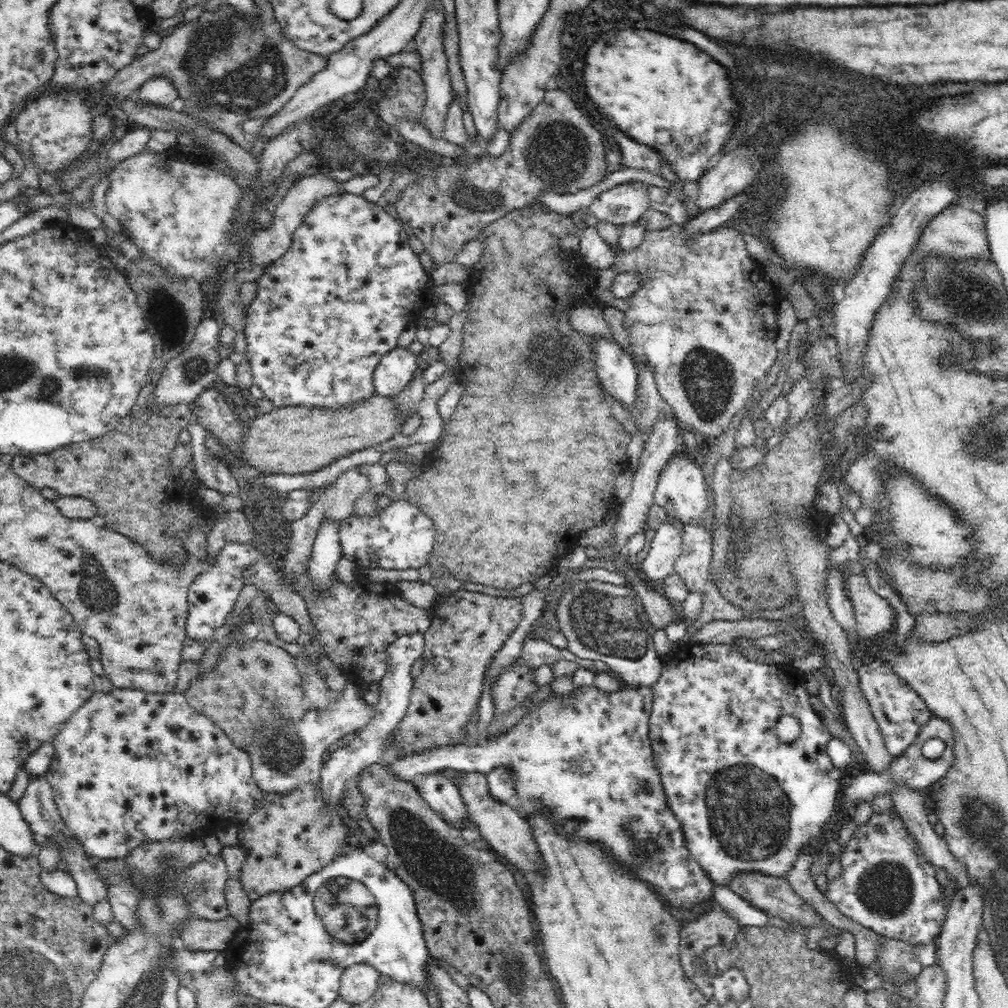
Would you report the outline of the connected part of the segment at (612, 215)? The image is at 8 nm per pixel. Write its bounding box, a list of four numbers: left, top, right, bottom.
[588,182,650,228]

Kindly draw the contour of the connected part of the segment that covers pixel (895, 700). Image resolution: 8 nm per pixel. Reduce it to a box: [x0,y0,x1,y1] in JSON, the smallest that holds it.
[858,658,934,760]

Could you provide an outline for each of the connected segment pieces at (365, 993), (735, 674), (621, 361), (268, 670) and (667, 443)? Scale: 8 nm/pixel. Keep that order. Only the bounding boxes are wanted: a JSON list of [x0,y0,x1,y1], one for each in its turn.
[[338,964,380,1004],[650,642,846,888],[592,336,638,414],[184,636,308,748],[610,418,682,552]]

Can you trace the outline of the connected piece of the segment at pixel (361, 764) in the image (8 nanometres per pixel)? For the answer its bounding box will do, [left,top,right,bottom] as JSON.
[320,632,426,804]

